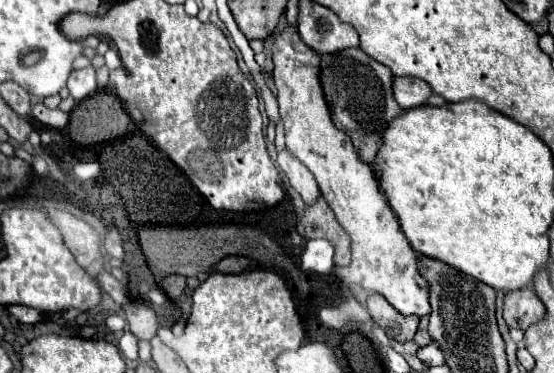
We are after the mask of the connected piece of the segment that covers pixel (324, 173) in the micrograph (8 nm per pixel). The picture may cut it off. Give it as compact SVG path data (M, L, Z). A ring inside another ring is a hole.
M287 27L275 37L273 63L273 81L277 87L279 115L285 123L287 149L313 171L321 195L351 237L353 261L349 267L337 269L339 279L347 285L361 285L367 291L381 293L401 315L429 315L429 287L417 271L417 253L403 235L387 199L379 193L379 183L371 167L359 161L351 139L329 117L319 85L317 53L299 39L295 27Z

